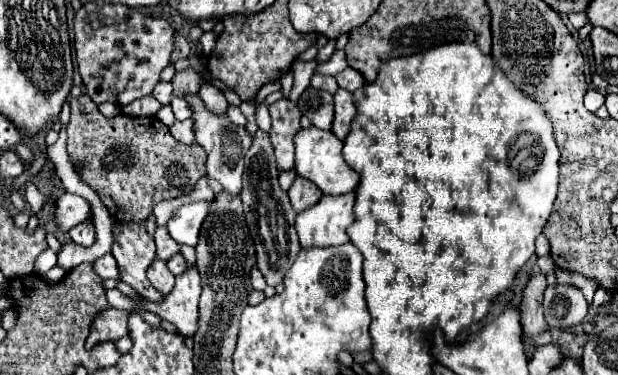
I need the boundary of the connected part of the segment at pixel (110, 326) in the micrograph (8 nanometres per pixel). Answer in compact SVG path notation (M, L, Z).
M108 309L100 313L92 325L90 337L86 339L86 349L92 349L96 343L116 341L128 333L128 311Z

